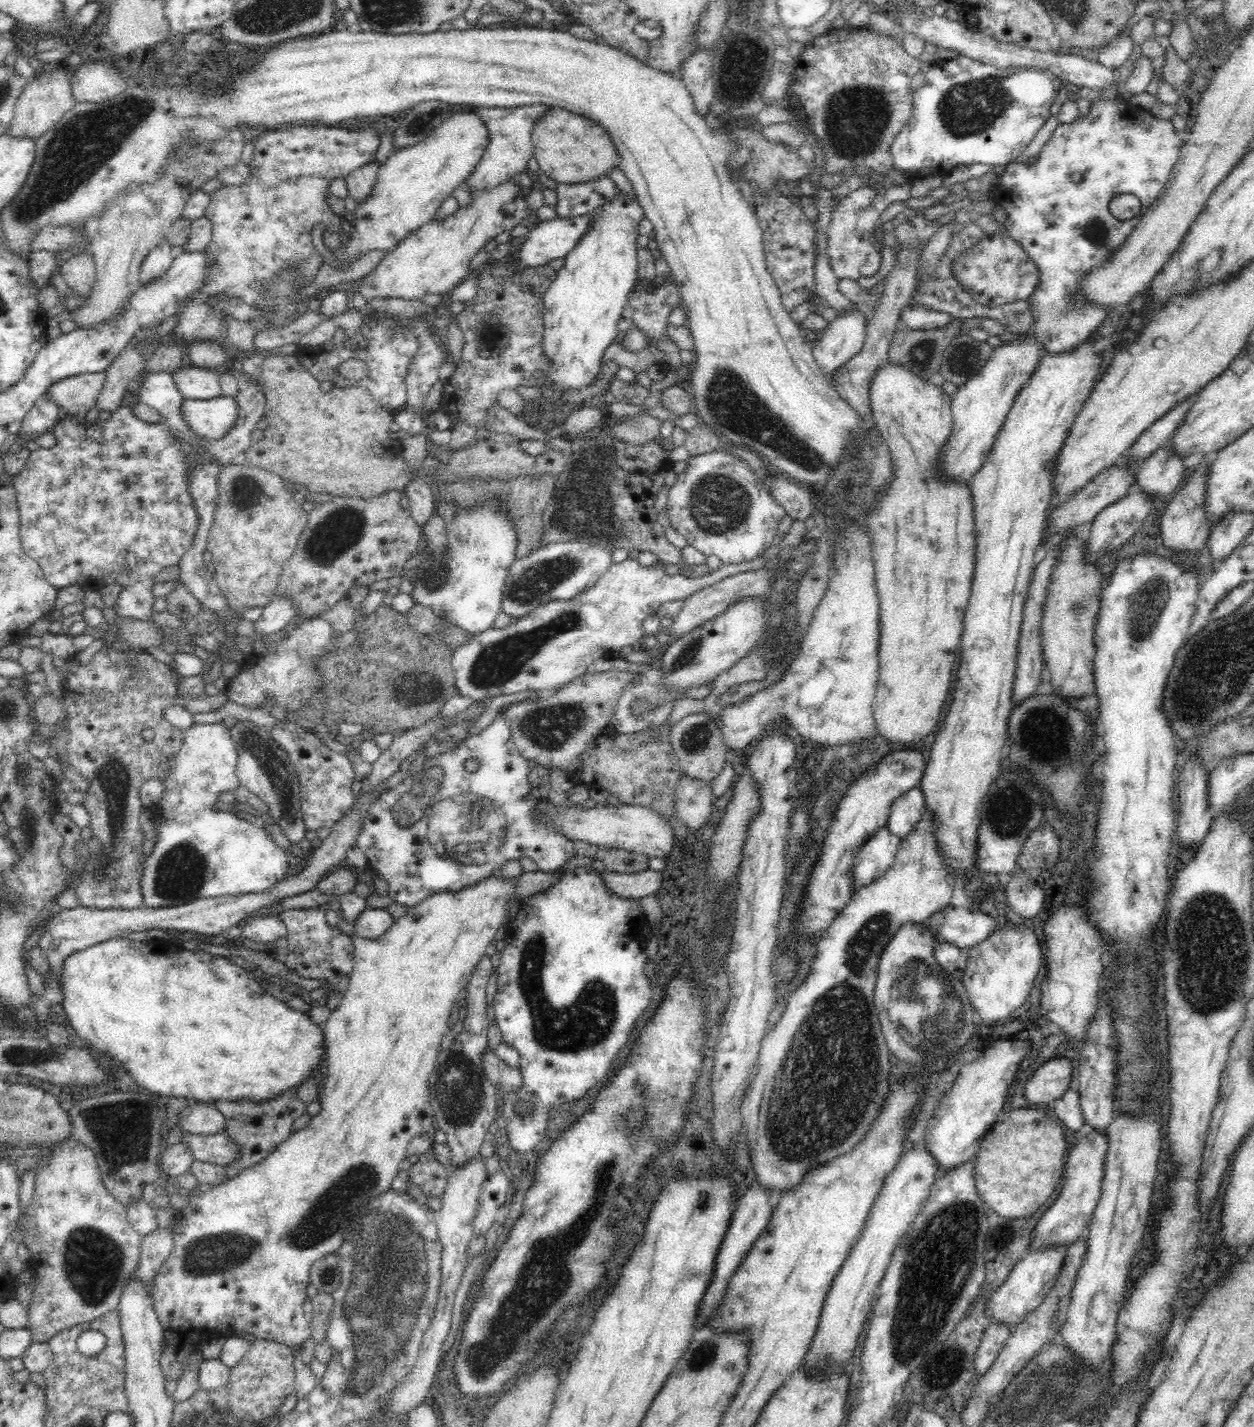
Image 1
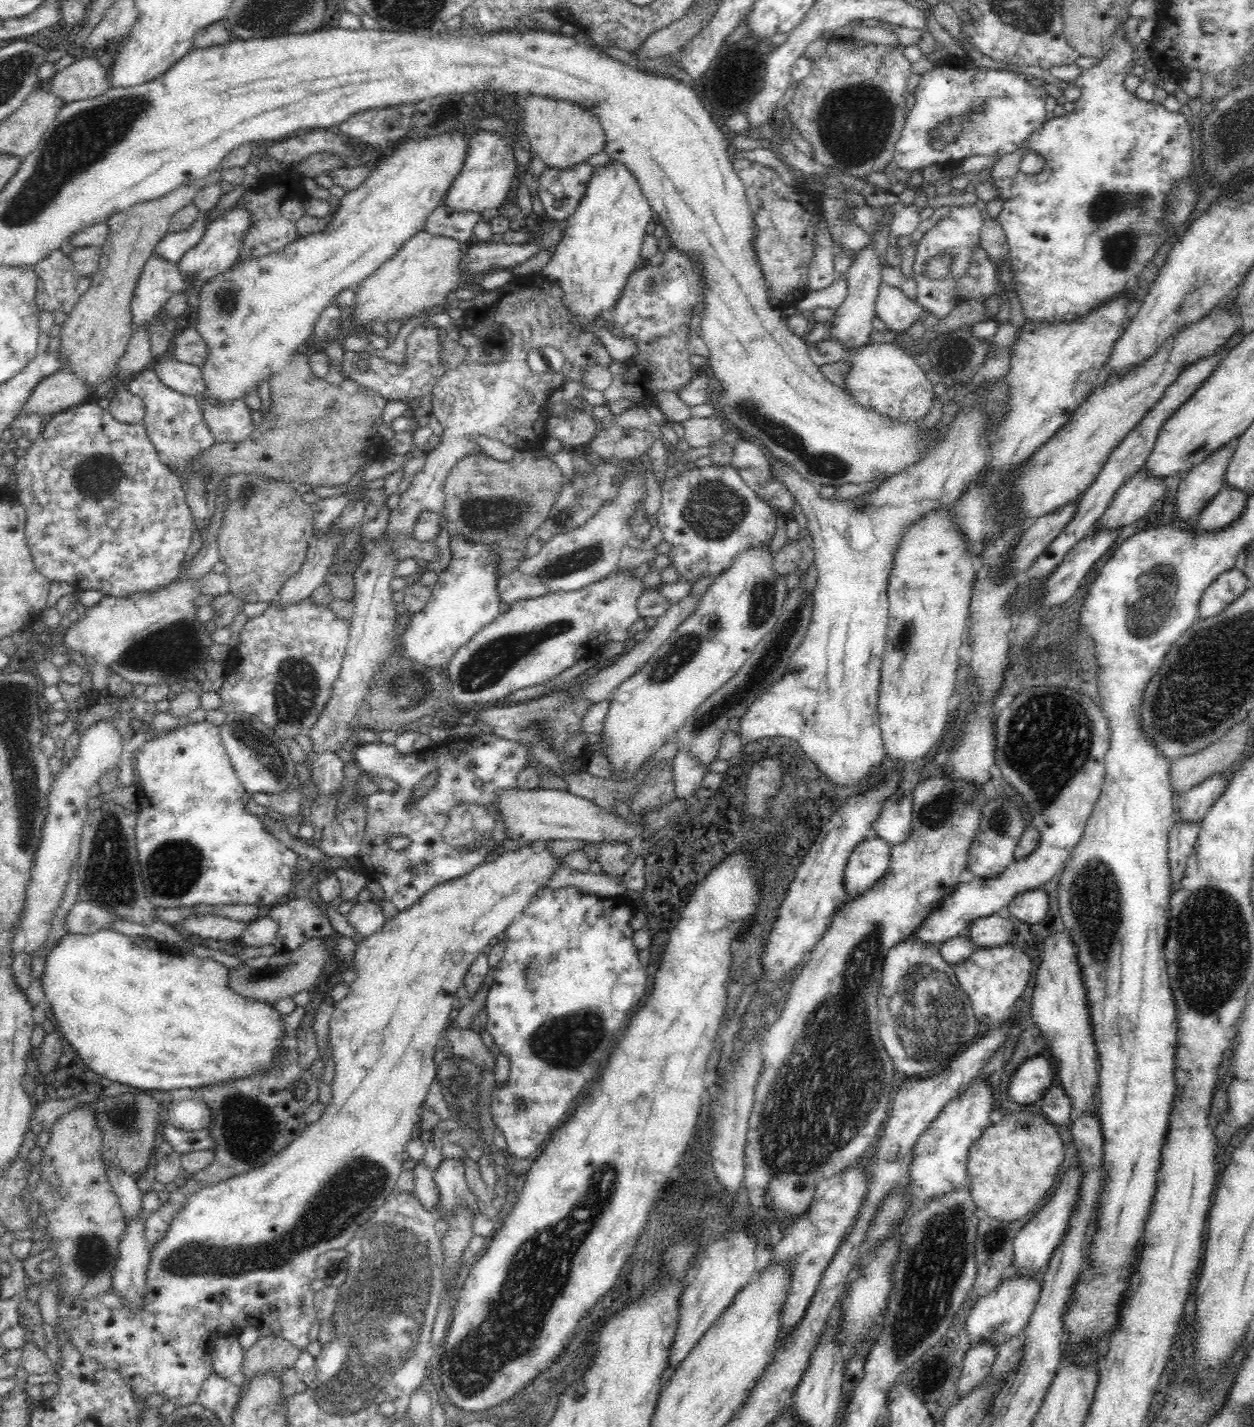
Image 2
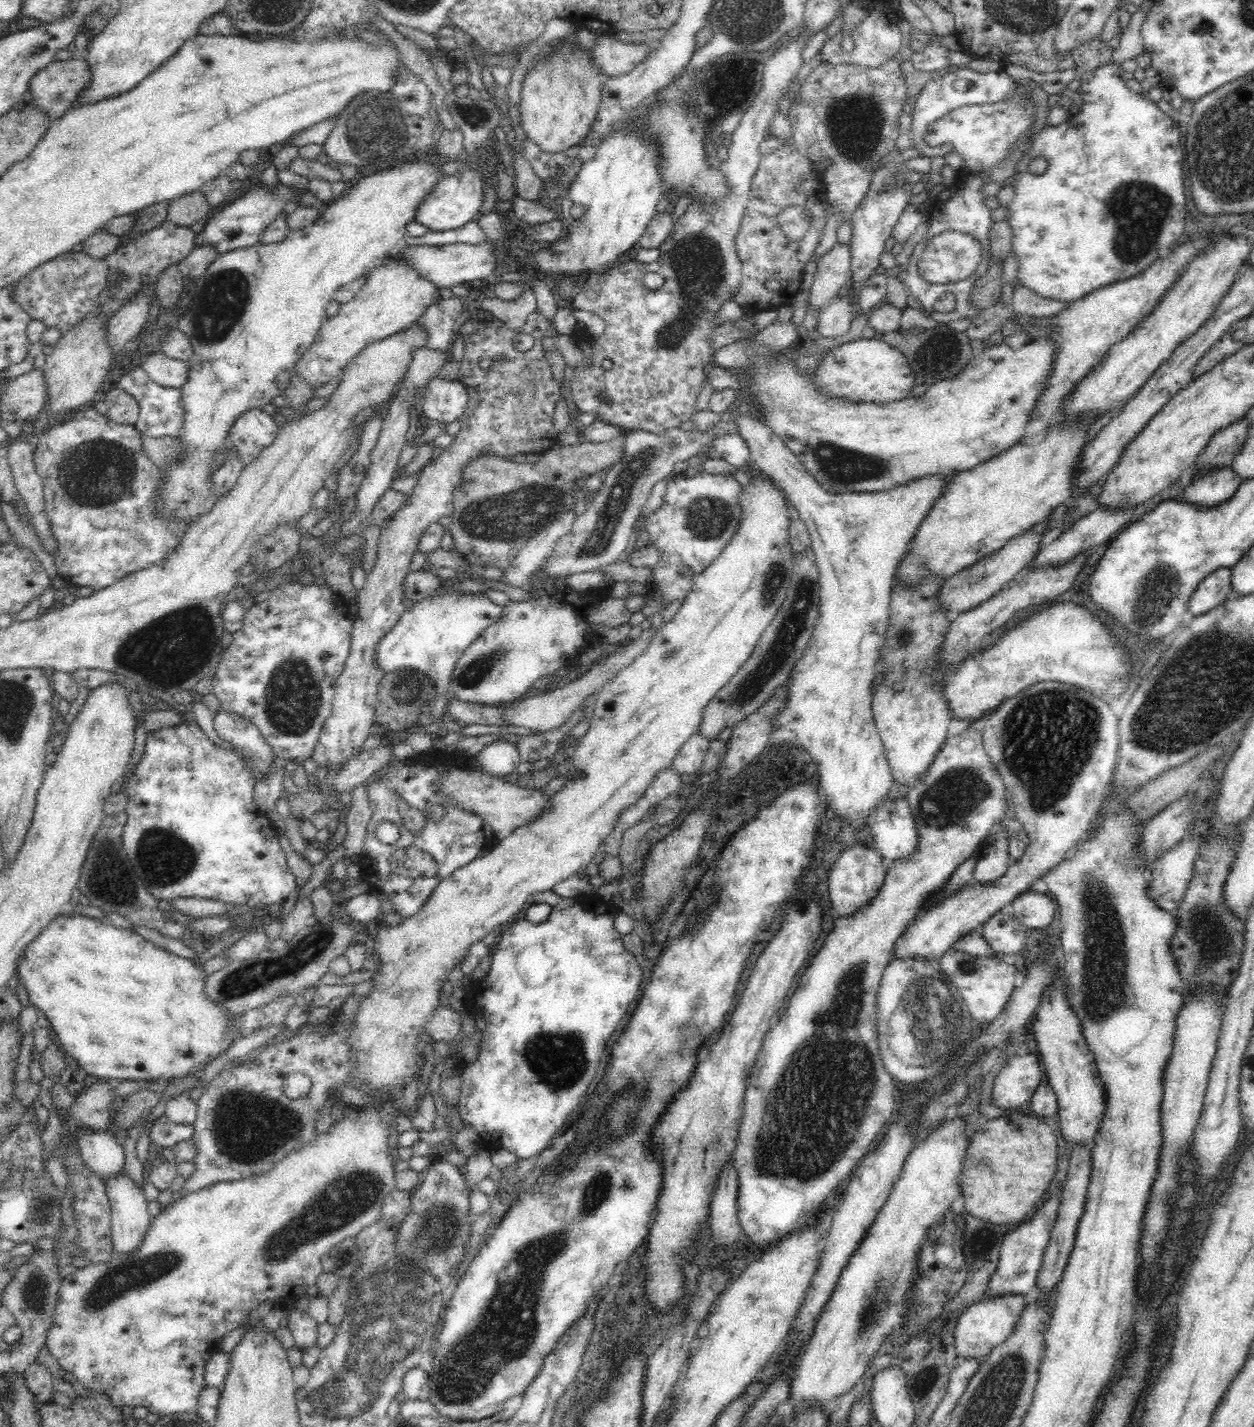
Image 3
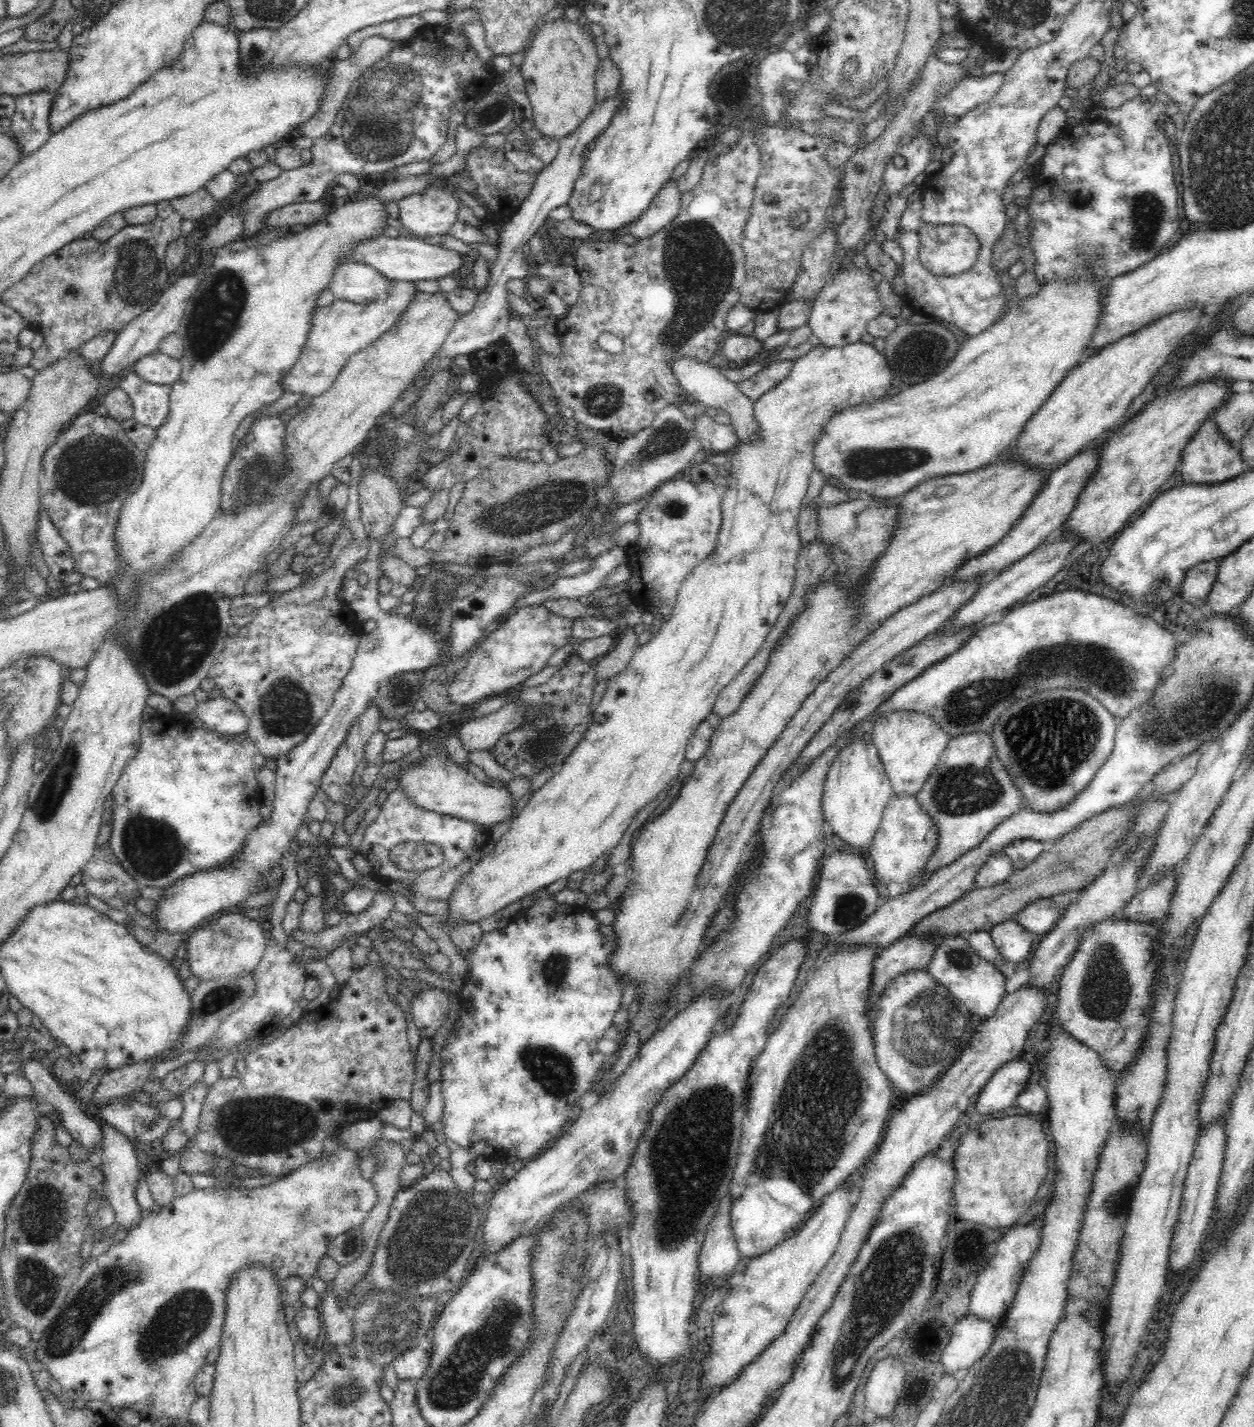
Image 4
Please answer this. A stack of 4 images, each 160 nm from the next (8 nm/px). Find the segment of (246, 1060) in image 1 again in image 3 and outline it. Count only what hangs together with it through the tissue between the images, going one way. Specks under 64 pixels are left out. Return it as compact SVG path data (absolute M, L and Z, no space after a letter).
M79 913L73 915L57 915L52 922L48 922L45 928L25 947L22 955L16 960L16 974L18 980L25 987L30 1003L46 1015L50 1026L60 1040L60 1046L64 1053L68 1053L88 1074L102 1079L118 1078L118 1080L131 1080L139 1082L141 1080L155 1080L162 1078L184 1078L190 1070L198 1070L200 1066L205 1066L214 1060L220 1052L228 1050L228 1046L237 1040L230 1033L226 1033L226 1026L231 1017L227 1012L223 1012L216 1002L211 1002L204 996L204 980L206 977L200 971L200 965L196 965L193 959L183 958L176 954L155 947L152 942L148 942L135 934L131 929L117 928L104 919L81 916Z

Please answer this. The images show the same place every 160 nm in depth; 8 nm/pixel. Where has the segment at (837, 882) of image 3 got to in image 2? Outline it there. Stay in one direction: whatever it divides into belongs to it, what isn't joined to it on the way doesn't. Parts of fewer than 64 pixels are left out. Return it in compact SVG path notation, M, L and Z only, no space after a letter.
M880 838L862 839L848 856L843 886L851 900L860 898L887 874L890 867L891 847Z

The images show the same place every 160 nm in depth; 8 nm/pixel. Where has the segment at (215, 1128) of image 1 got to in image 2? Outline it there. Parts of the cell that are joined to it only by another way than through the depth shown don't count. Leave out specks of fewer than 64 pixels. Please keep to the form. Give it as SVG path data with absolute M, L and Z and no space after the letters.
M196 1098L179 1099L166 1109L166 1122L182 1130L200 1130L210 1122L210 1109Z

